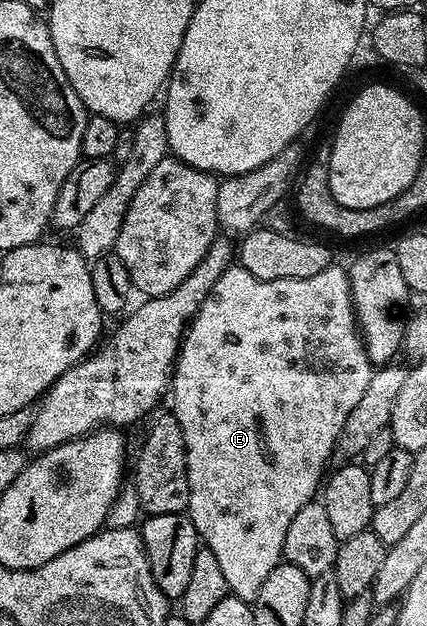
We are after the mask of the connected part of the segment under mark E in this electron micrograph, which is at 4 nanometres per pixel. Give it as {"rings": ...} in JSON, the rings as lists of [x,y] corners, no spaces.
{"rings":[[[235,264],[220,276],[217,284],[213,284],[207,299],[199,303],[199,311],[186,327],[173,371],[173,417],[181,424],[181,432],[185,436],[189,476],[189,517],[198,528],[200,539],[217,556],[217,564],[221,564],[221,572],[225,572],[228,591],[234,597],[254,600],[261,592],[261,584],[269,580],[269,572],[273,572],[273,568],[279,565],[283,558],[285,536],[289,532],[293,516],[297,516],[297,512],[301,512],[301,508],[305,508],[305,504],[316,497],[325,478],[323,469],[326,468],[327,461],[332,461],[335,443],[341,436],[341,428],[345,428],[349,412],[357,408],[357,400],[361,400],[365,388],[369,388],[372,373],[373,363],[363,346],[363,335],[360,334],[357,325],[355,306],[351,303],[351,280],[348,271],[344,267],[342,270],[338,264],[326,266],[321,272],[317,272],[317,276],[301,280],[261,280]]]}

